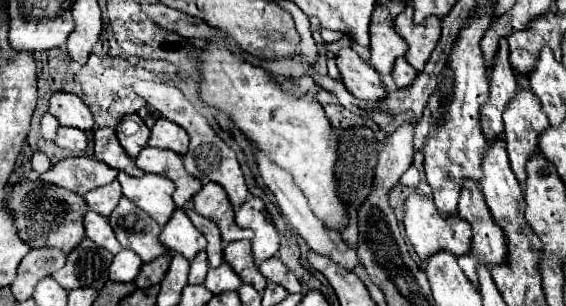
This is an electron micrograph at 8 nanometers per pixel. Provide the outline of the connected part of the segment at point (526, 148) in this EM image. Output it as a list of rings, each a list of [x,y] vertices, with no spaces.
[[[518,92],[504,114],[504,142],[512,170],[520,184],[526,180],[526,162],[538,150],[538,134],[550,126],[538,98],[532,92]]]

